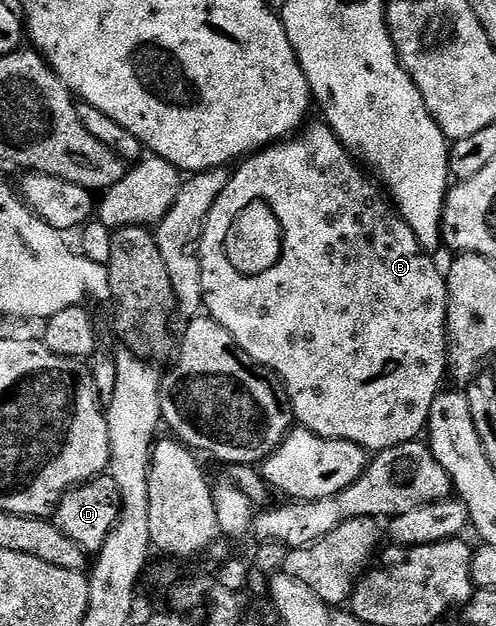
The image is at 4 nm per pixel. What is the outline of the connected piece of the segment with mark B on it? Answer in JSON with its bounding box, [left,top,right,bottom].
[198,123,450,451]

